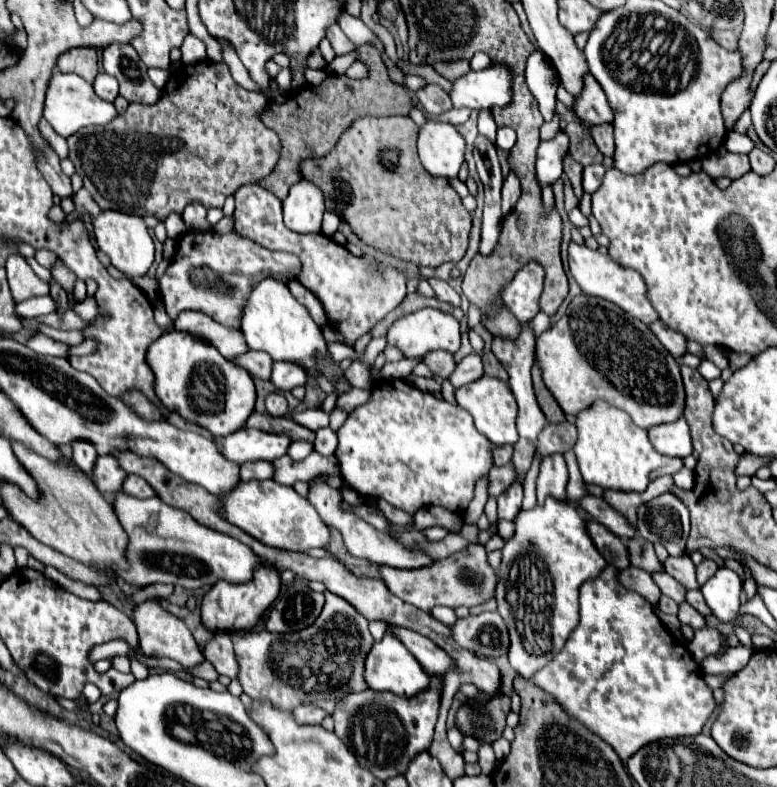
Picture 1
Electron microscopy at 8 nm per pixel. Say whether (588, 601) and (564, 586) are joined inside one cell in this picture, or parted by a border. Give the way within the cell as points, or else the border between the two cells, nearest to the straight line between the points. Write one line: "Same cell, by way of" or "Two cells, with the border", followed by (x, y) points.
Two cells, with the border (561, 649), (565, 646), (566, 638), (569, 638), (574, 626), (577, 626), (580, 617), (578, 600), (580, 586), (585, 581), (598, 577), (608, 564)

